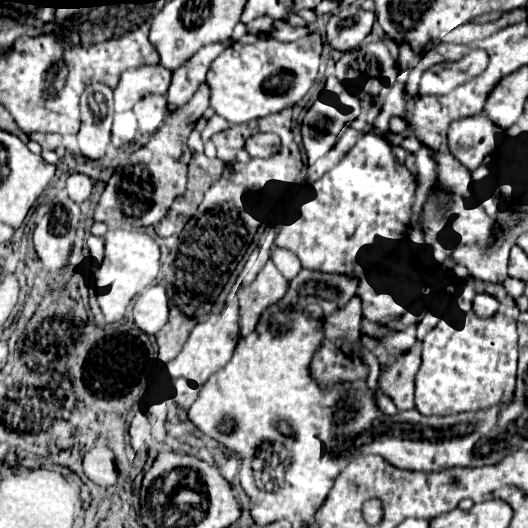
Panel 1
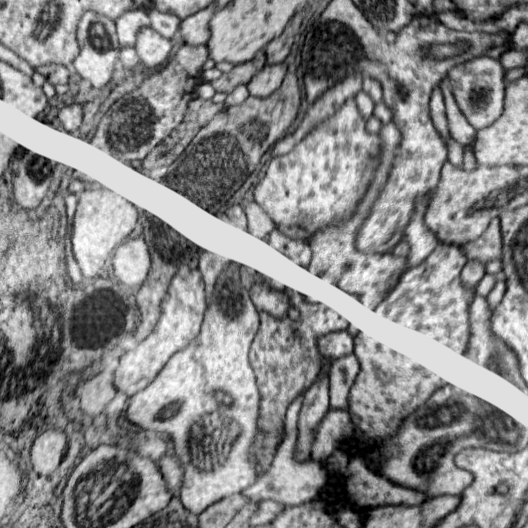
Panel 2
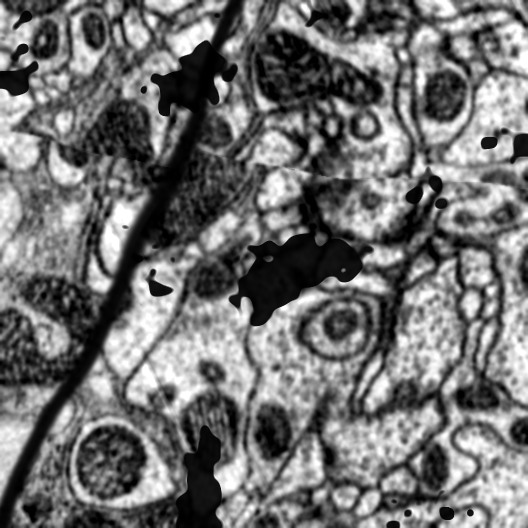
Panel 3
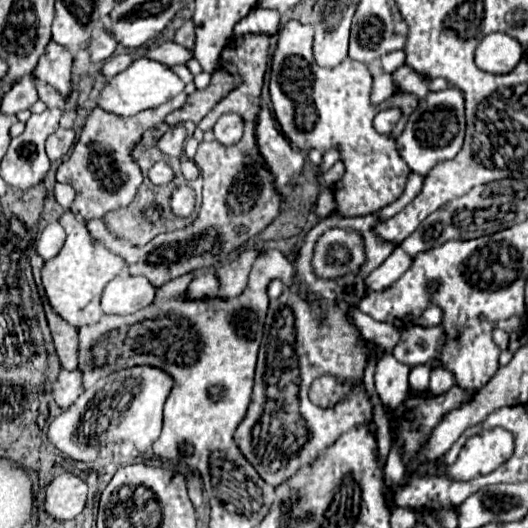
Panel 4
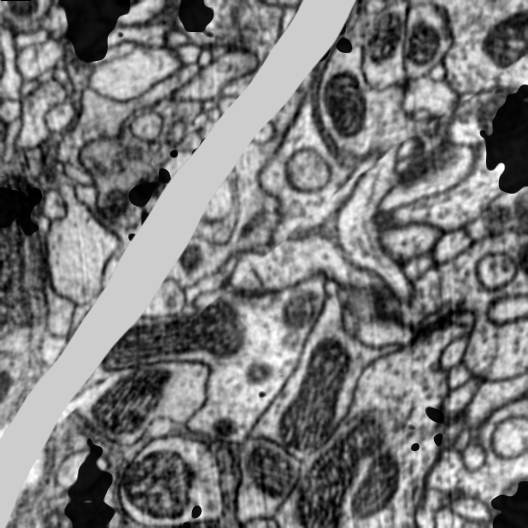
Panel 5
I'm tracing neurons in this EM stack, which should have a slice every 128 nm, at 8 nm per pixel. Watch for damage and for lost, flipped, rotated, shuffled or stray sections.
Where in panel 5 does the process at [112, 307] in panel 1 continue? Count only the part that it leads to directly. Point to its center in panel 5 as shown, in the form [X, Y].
[77, 251]

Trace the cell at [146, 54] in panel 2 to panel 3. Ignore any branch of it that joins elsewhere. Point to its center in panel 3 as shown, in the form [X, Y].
[138, 37]

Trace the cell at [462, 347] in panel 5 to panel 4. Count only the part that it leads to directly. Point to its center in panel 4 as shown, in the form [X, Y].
[392, 378]

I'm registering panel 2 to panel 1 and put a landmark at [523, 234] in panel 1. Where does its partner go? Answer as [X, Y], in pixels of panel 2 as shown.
[497, 205]

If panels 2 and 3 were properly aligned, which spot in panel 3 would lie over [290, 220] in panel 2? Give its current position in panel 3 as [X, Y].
[292, 217]

